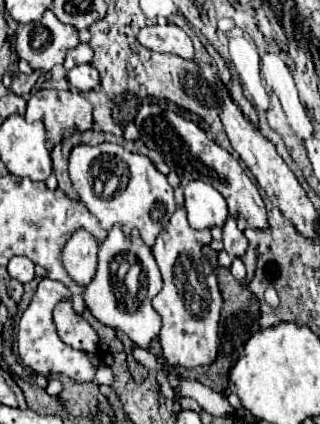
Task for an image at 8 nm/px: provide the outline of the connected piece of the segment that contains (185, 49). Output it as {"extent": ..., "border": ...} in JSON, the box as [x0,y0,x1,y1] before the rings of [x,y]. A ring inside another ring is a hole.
{"extent":[138,24,194,60],"border":[[[176,24],[144,26],[138,34],[138,42],[154,52],[168,52],[186,60],[194,58],[194,46],[190,36]]]}

